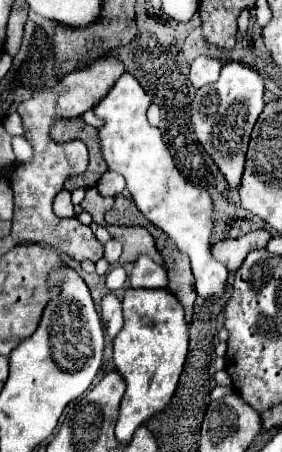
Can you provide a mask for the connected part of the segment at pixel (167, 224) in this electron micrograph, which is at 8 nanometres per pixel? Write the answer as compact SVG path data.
M123 73L119 77L119 81L115 83L115 87L107 93L107 97L93 109L97 117L105 119L103 129L99 129L99 139L101 139L101 151L103 157L109 165L111 171L117 171L125 177L127 181L127 189L131 193L131 197L135 199L139 211L159 229L163 229L177 245L177 249L181 253L187 253L191 259L191 267L193 267L193 275L195 275L195 287L197 287L197 295L199 297L223 297L225 293L225 285L227 285L227 275L229 271L211 257L211 245L209 245L209 235L213 231L213 203L211 197L205 189L197 189L193 187L185 177L181 177L179 169L173 163L173 157L167 149L167 145L163 143L163 137L159 133L159 129L151 127L147 121L147 109L151 105L151 97L145 93L145 89L139 85L139 81L131 75L131 73Z

